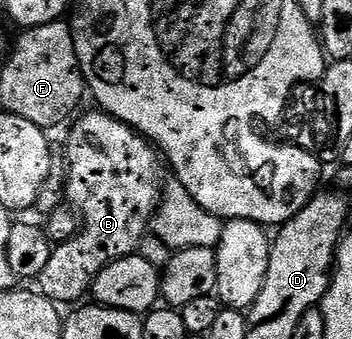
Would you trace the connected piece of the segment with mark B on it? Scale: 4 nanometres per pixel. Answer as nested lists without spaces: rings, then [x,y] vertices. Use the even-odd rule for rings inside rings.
[[[95,113],[84,114],[73,124],[72,131],[68,134],[68,146],[66,145],[66,198],[82,219],[82,225],[70,241],[61,242],[53,249],[50,261],[46,263],[46,268],[42,268],[38,279],[39,293],[45,294],[50,301],[57,304],[79,303],[79,298],[91,291],[102,268],[106,268],[114,260],[139,251],[140,241],[149,233],[150,223],[162,197],[160,166],[156,163],[158,154],[152,143],[143,134],[136,133],[131,126],[113,118],[111,114]]]

